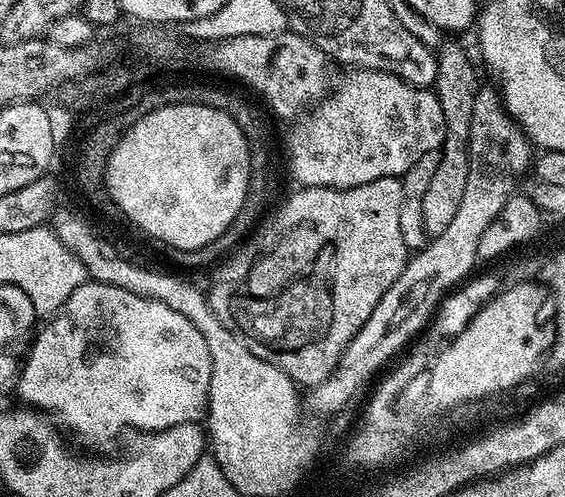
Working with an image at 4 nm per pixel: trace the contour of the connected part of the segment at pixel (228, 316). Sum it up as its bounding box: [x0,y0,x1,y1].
[206,177,410,388]

